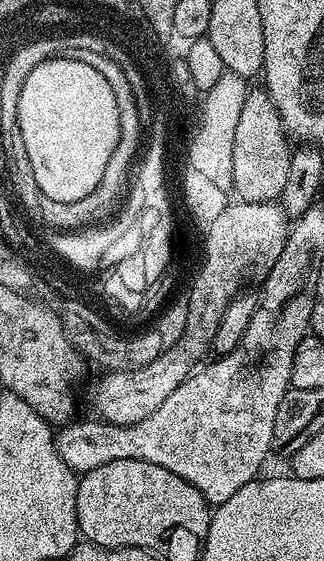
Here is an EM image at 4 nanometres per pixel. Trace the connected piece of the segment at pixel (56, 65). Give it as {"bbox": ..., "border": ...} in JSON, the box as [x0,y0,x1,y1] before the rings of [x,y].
{"bbox":[18,59,121,204],"border":[[[49,59],[35,68],[24,80],[19,98],[18,132],[21,147],[27,150],[28,163],[32,166],[39,195],[60,204],[75,202],[88,196],[88,192],[96,190],[104,168],[111,159],[112,150],[116,148],[121,132],[116,97],[108,80],[88,64],[78,59]]]}

